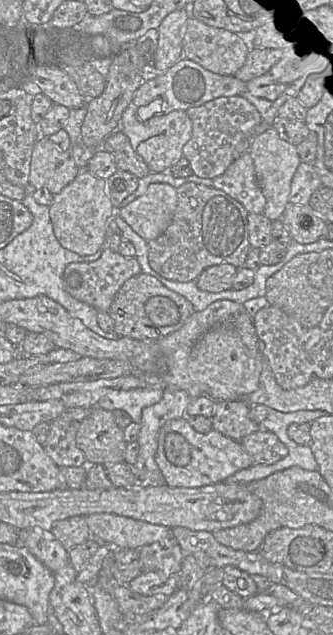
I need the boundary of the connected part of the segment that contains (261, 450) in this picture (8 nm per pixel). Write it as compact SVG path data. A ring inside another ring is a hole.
M266 430L256 431L240 442L255 464L274 464L288 455L287 446L276 434Z

